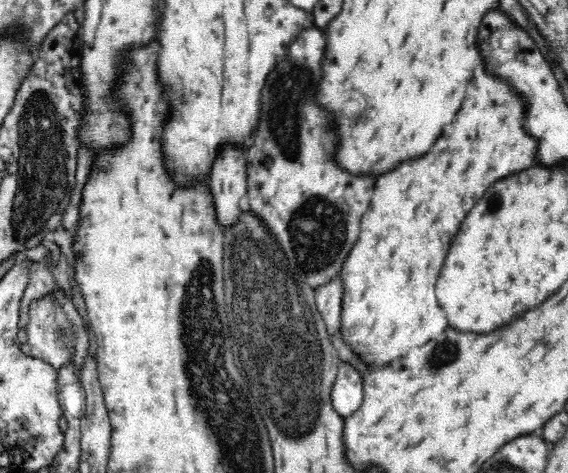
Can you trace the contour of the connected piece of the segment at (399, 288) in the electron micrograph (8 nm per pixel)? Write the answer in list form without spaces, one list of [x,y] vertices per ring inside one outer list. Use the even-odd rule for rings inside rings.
[[[482,65],[476,67],[472,85],[466,89],[464,105],[452,125],[444,129],[436,147],[416,161],[382,175],[376,181],[370,209],[361,217],[361,230],[348,257],[343,261],[339,278],[343,284],[339,330],[342,340],[366,365],[382,368],[403,358],[408,351],[436,340],[448,330],[448,320],[438,307],[434,293],[440,267],[450,243],[468,211],[484,197],[488,185],[508,175],[519,173],[534,164],[536,138],[526,136],[524,108],[504,79],[488,75]]]

